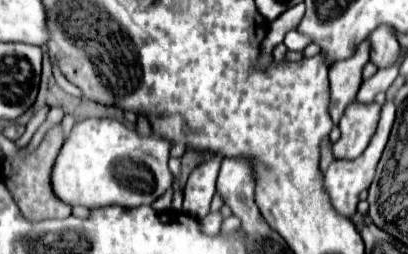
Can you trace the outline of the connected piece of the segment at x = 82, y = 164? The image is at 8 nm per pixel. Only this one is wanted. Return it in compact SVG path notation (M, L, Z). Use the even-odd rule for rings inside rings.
M88 118L78 122L70 136L66 138L52 170L52 188L56 196L70 206L86 206L86 208L102 208L102 206L142 206L154 204L174 182L174 176L168 168L172 142L164 136L150 132L148 136L140 136L136 130L126 128L122 122L112 118Z

